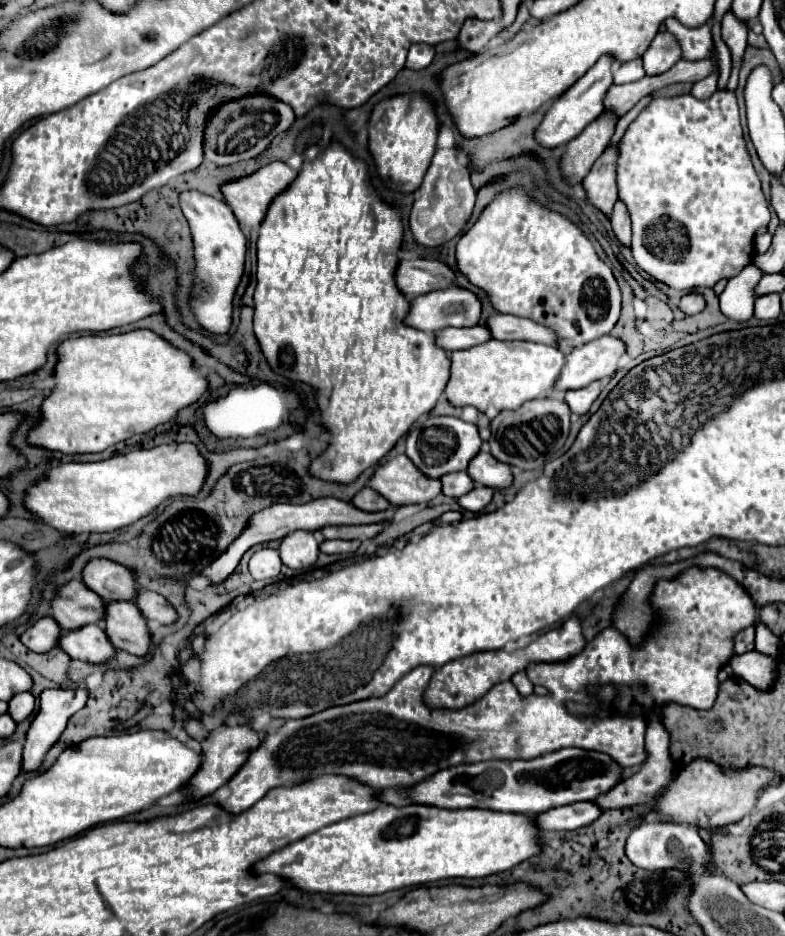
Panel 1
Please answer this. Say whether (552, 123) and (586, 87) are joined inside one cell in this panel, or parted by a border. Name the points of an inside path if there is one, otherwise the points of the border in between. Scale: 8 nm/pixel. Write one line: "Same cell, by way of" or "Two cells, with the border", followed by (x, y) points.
Same cell, by way of (575, 93)

